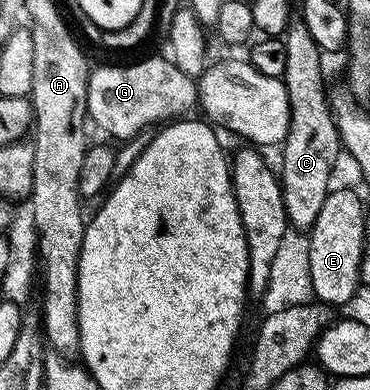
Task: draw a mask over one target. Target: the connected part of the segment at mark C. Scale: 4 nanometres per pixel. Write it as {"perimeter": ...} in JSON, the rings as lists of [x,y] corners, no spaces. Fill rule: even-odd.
{"perimeter":[[[302,21],[290,22],[289,27],[286,28],[284,33],[285,48],[287,49],[287,69],[283,76],[285,80],[285,88],[287,89],[287,97],[289,98],[289,104],[291,105],[291,121],[289,122],[289,132],[285,138],[281,151],[281,171],[279,167],[279,178],[281,180],[281,196],[285,202],[285,217],[290,224],[293,223],[297,227],[305,227],[304,229],[312,228],[313,222],[319,217],[319,209],[323,209],[323,201],[329,196],[328,178],[331,174],[331,167],[335,162],[336,157],[340,155],[343,150],[341,146],[341,134],[337,132],[337,121],[333,113],[333,107],[329,103],[330,92],[325,91],[325,71],[321,68],[321,58],[323,58],[323,52],[317,47],[315,40],[307,31],[307,25]]]}

